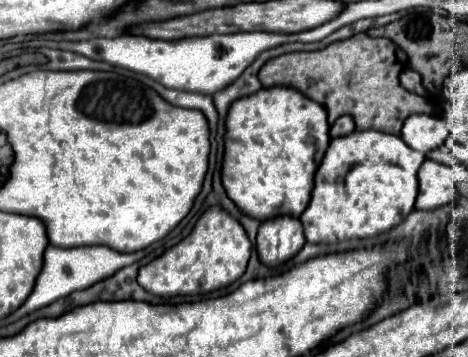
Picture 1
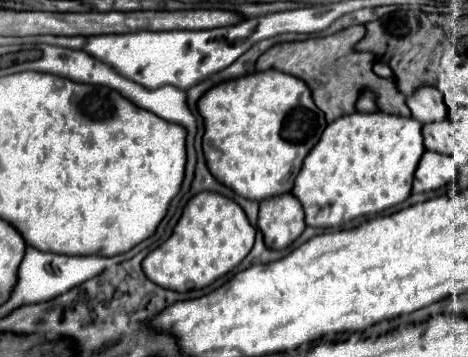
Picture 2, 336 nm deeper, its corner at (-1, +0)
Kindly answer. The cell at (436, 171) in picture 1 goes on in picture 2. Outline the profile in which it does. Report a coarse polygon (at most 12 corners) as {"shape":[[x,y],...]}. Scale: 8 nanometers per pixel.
{"shape":[[425,152],[415,172],[413,192],[445,186],[439,164],[447,156]]}

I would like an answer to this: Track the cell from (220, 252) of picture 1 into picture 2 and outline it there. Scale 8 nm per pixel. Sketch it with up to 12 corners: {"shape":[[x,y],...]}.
{"shape":[[201,192],[141,262],[175,292],[201,290],[251,252],[237,202]]}

